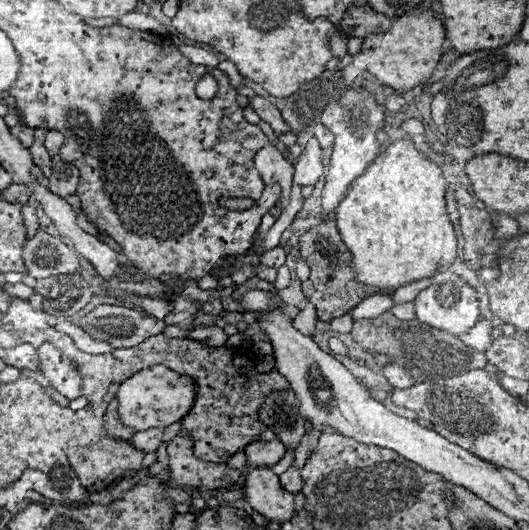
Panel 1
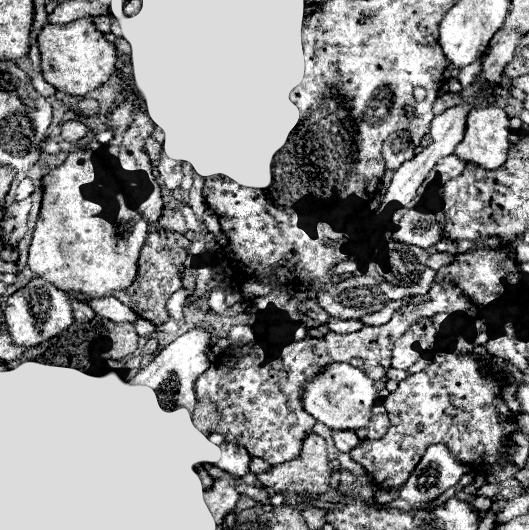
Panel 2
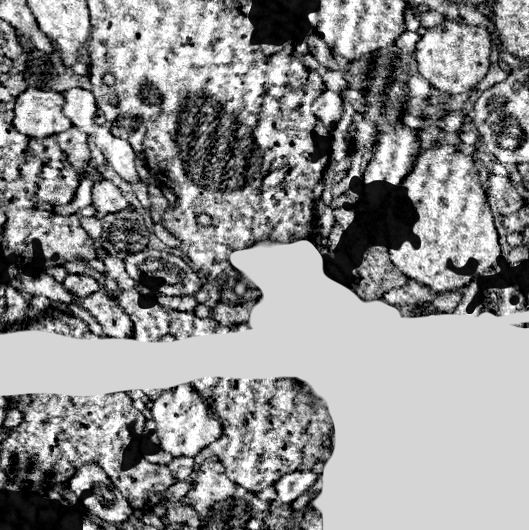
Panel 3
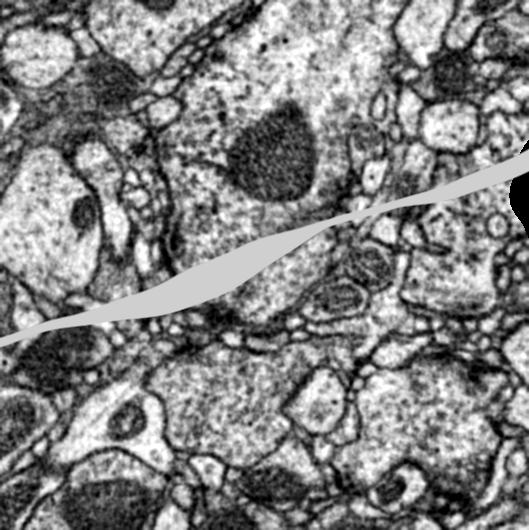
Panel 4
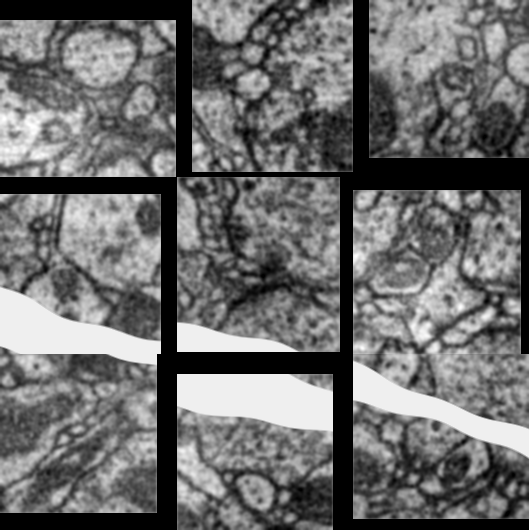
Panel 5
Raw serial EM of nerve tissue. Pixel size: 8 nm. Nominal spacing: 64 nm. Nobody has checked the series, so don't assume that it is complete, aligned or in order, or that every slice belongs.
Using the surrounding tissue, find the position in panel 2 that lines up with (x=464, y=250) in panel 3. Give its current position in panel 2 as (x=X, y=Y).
(x=63, y=264)

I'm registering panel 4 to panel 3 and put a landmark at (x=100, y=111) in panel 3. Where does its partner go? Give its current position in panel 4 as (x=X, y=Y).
(x=391, y=124)

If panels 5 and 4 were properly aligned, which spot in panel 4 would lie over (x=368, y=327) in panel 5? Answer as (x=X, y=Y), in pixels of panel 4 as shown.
(x=304, y=353)

